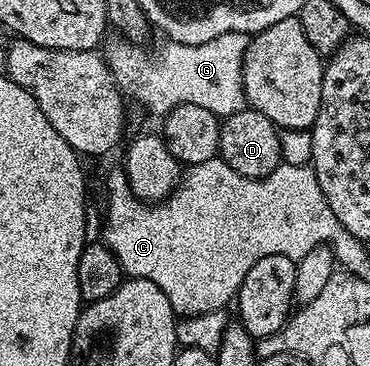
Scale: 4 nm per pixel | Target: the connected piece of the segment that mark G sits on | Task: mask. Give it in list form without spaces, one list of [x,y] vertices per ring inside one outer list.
[[[226,33],[217,35],[209,43],[200,45],[172,44],[171,57],[163,57],[155,65],[155,73],[127,73],[128,42],[118,39],[105,49],[108,65],[115,76],[115,83],[124,94],[135,93],[135,97],[151,113],[166,115],[173,107],[193,103],[220,115],[248,108],[243,90],[243,60],[247,50],[248,34]]]

